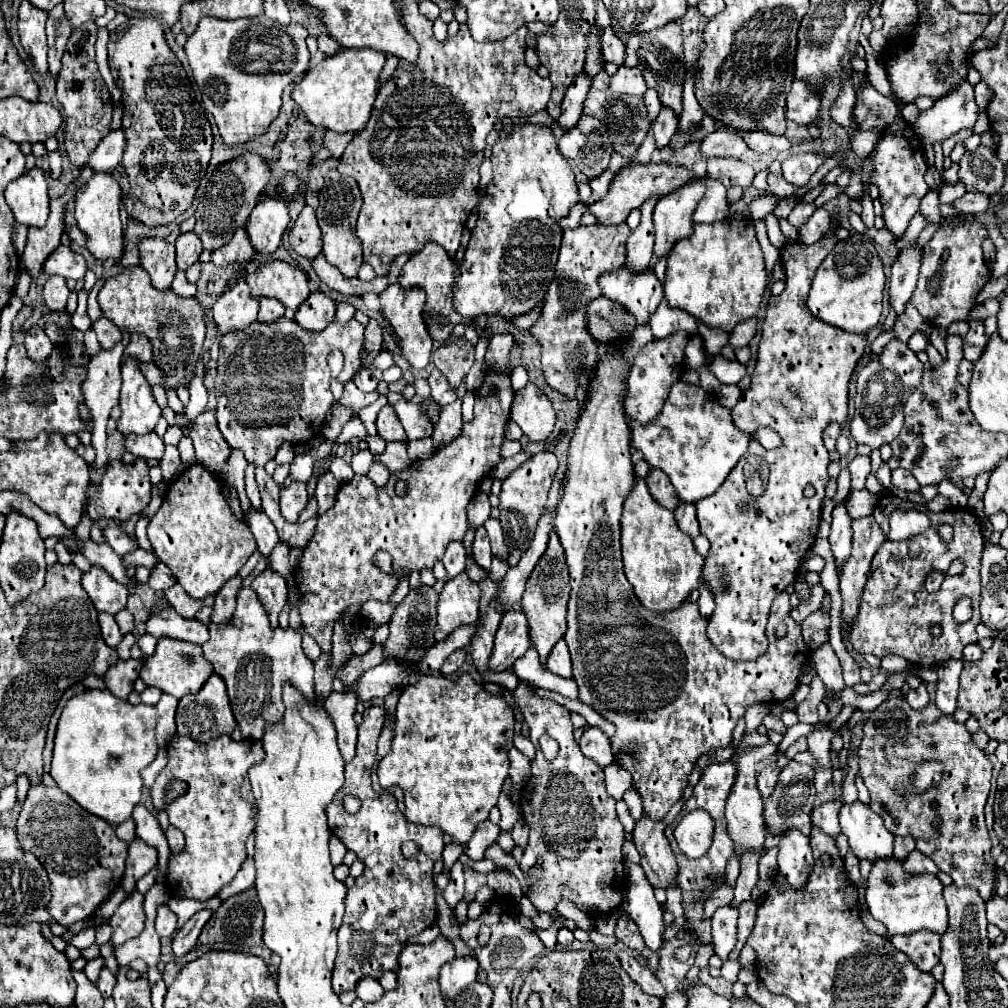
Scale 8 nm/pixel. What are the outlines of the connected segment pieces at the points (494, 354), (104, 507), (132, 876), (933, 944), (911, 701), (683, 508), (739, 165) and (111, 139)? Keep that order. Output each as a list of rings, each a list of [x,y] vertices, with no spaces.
[[[496,333],[488,345],[486,351],[486,363],[490,369],[504,371],[508,367],[508,351],[512,347],[514,339],[510,333]]]
[[[136,459],[132,465],[124,465],[122,461],[108,463],[98,491],[86,503],[88,515],[92,519],[126,521],[130,515],[140,513],[150,503],[150,487],[152,487],[152,483],[150,483],[148,471],[150,471],[150,465],[146,463],[146,459]]]
[[[134,839],[128,845],[128,859],[126,859],[126,873],[124,873],[124,889],[126,893],[132,893],[136,887],[136,881],[146,875],[156,865],[156,851],[148,843],[142,843],[142,839]]]
[[[934,931],[894,935],[890,941],[898,951],[906,953],[922,971],[930,971],[940,961],[940,935]]]
[[[920,685],[916,689],[910,689],[906,694],[906,700],[908,704],[914,709],[922,709],[929,702],[929,694],[925,685]]]
[[[680,503],[678,509],[674,511],[676,521],[680,525],[680,529],[684,533],[688,533],[692,539],[700,535],[700,527],[698,527],[698,519],[696,519],[696,507],[690,503]]]
[[[710,157],[708,159],[708,177],[722,181],[726,187],[740,185],[748,187],[754,177],[754,169],[734,157]]]
[[[114,129],[92,151],[92,155],[88,159],[88,167],[96,169],[96,171],[112,173],[116,169],[116,165],[120,165],[124,149],[126,149],[126,137],[124,137],[122,129]]]

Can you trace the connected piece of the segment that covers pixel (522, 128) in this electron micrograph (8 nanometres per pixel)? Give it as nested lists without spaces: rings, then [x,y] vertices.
[[[514,123],[510,131],[500,131],[492,147],[492,165],[494,177],[486,187],[486,199],[480,205],[478,221],[472,229],[472,237],[460,267],[460,277],[454,287],[454,307],[466,319],[474,319],[482,313],[522,315],[544,299],[548,285],[554,279],[554,265],[562,241],[558,219],[566,217],[578,203],[574,171],[558,151],[556,137],[548,125]]]

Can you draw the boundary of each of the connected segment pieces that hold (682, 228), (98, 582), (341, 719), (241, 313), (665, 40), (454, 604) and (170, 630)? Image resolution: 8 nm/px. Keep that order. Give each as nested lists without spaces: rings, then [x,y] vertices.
[[[694,177],[686,185],[674,189],[674,193],[664,195],[654,207],[654,231],[656,243],[654,253],[662,257],[672,249],[672,245],[690,235],[692,213],[706,193],[706,177]]]
[[[90,567],[90,571],[82,575],[82,587],[98,611],[116,615],[126,605],[126,587],[118,583],[110,573],[106,573],[106,569],[102,567]]]
[[[348,689],[346,693],[330,693],[326,699],[326,709],[330,715],[334,715],[336,731],[338,731],[338,747],[344,757],[344,763],[350,763],[356,755],[356,723],[354,723],[354,711],[356,711],[356,691]]]
[[[238,281],[232,289],[224,291],[218,297],[212,307],[212,313],[222,333],[236,331],[256,321],[258,299],[250,295],[250,287],[246,287],[246,281]]]
[[[666,23],[664,27],[646,31],[646,33],[638,33],[638,35],[630,35],[628,43],[626,43],[626,57],[624,57],[624,65],[628,67],[638,67],[646,79],[646,85],[656,89],[660,95],[662,105],[668,105],[674,109],[674,113],[678,115],[682,111],[682,87],[670,87],[670,71],[676,67],[674,59],[678,57],[682,61],[682,51],[680,49],[672,49],[672,43],[680,43],[680,33],[678,33],[678,25],[676,23]]]
[[[462,571],[458,577],[450,579],[440,597],[438,597],[438,625],[436,625],[436,641],[446,639],[450,631],[454,631],[460,625],[474,623],[480,613],[480,589],[478,585],[468,577],[466,571]]]
[[[164,609],[160,615],[152,615],[146,621],[146,633],[152,637],[172,637],[180,641],[190,641],[204,645],[208,641],[208,627],[198,619],[184,619],[174,609]]]

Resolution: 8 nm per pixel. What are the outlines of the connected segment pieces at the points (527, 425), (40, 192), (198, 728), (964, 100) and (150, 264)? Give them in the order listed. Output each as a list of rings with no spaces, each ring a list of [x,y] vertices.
[[[528,383],[516,391],[510,417],[530,441],[546,441],[556,423],[556,413],[550,399],[534,383]]]
[[[32,167],[12,179],[4,191],[6,203],[18,223],[26,227],[42,227],[48,217],[48,171]]]
[[[214,673],[210,675],[210,679],[206,681],[200,693],[182,697],[178,703],[178,711],[176,711],[176,725],[178,725],[178,735],[190,737],[198,743],[212,741],[220,735],[230,735],[236,729],[236,719],[234,719],[234,713],[232,713],[228,695],[226,695],[224,679]]]
[[[962,81],[954,91],[934,101],[926,111],[920,111],[914,131],[922,143],[944,141],[960,129],[972,129],[978,119],[978,105],[974,101],[974,89],[968,81]]]
[[[142,237],[138,241],[138,253],[140,265],[150,273],[152,285],[158,289],[170,287],[176,271],[174,245],[156,237]]]

